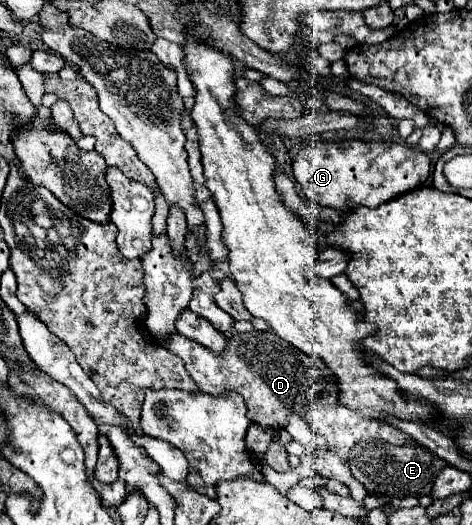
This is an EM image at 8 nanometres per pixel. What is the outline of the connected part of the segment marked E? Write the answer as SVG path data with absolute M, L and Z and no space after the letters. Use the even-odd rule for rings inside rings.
M384 440L358 442L352 448L352 454L348 460L348 468L352 476L364 486L368 484L366 486L368 490L380 492L384 496L388 494L404 494L404 496L406 494L430 494L432 484L444 466L446 466L444 460L440 460L440 456L436 456L424 446L414 446L414 444L394 446Z

